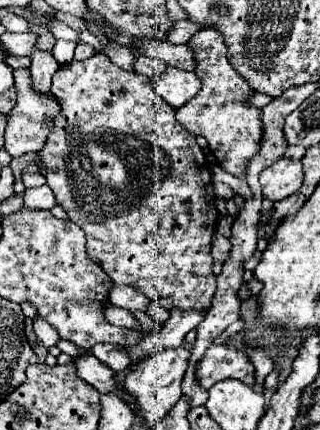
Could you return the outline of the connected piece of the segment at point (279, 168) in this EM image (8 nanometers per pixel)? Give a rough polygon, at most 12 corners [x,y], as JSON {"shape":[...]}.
{"shape":[[280,158],[260,174],[272,202],[300,190],[302,162]]}

